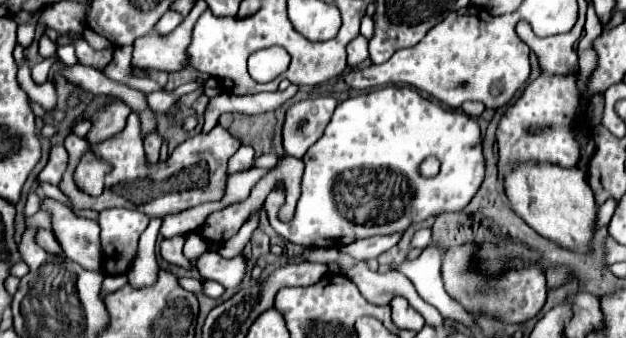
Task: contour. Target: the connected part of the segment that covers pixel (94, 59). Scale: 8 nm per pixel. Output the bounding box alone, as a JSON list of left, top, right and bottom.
[76,35,114,71]

